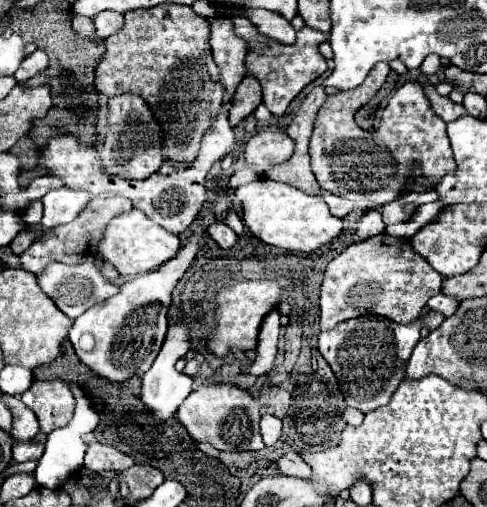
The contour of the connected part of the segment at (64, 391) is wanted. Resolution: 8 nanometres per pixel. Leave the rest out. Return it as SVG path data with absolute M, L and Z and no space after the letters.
M34 381L20 399L36 413L44 435L68 425L74 415L76 399L64 381Z

